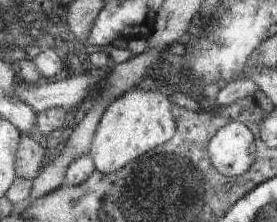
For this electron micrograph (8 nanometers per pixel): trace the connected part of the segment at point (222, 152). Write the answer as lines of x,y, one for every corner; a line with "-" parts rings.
238,121
225,124
209,140
208,154
212,166
225,177
243,175
256,158
256,139

